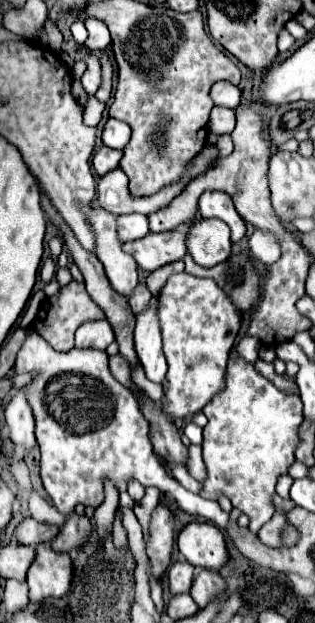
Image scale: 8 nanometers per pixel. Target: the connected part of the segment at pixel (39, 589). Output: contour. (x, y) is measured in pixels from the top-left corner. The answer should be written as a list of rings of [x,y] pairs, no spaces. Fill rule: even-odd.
[[[46,545],[36,547],[36,559],[32,561],[26,581],[30,587],[30,601],[42,601],[46,597],[66,597],[70,591],[72,559],[68,553],[56,553]]]

